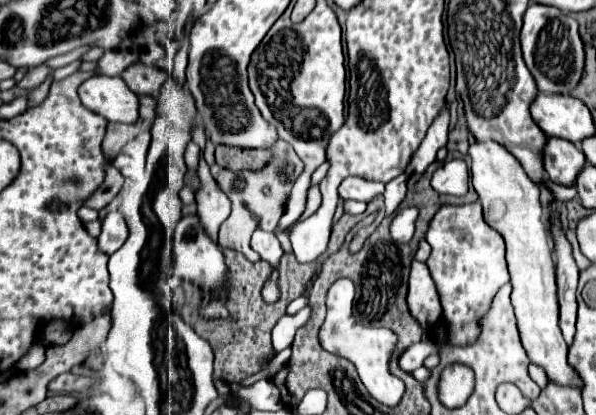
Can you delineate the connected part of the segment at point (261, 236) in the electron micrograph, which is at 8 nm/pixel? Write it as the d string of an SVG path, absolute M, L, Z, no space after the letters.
M257 229L257 231L253 233L251 245L253 245L253 249L261 255L261 259L265 259L265 261L271 265L273 273L277 273L279 259L281 259L281 255L283 255L283 249L281 249L281 245L279 245L279 241L277 241L277 235Z

